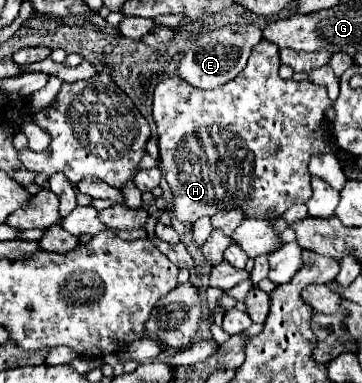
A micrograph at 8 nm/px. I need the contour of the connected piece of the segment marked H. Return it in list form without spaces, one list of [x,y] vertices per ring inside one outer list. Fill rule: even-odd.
[[[262,40],[256,48],[254,54],[250,56],[250,62],[246,66],[246,70],[234,78],[234,82],[228,82],[226,86],[218,86],[214,90],[198,90],[194,86],[190,86],[186,80],[174,76],[168,80],[162,80],[156,90],[154,90],[154,122],[158,128],[158,148],[160,148],[160,166],[164,170],[164,178],[170,184],[170,190],[174,194],[174,216],[180,222],[194,222],[200,216],[214,216],[216,212],[226,212],[226,210],[234,210],[240,208],[244,212],[246,218],[266,218],[266,220],[274,220],[278,216],[282,216],[284,210],[288,210],[294,204],[306,204],[310,194],[312,194],[312,184],[310,184],[310,172],[308,172],[308,162],[314,154],[326,154],[326,152],[338,152],[338,146],[334,142],[334,138],[330,136],[330,128],[326,126],[326,110],[332,106],[326,88],[318,86],[310,80],[306,82],[294,82],[294,80],[282,80],[278,76],[278,68],[280,68],[280,50],[278,46],[274,46],[272,42]]]

